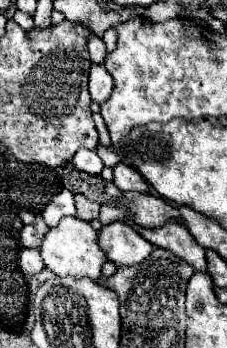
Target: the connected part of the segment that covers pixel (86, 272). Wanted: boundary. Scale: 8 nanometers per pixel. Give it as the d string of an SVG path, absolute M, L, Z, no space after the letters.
M63 217L57 227L51 227L45 233L39 251L45 267L59 277L91 277L97 281L101 277L101 265L107 261L105 253L97 245L97 231L89 225L89 221L77 217Z

